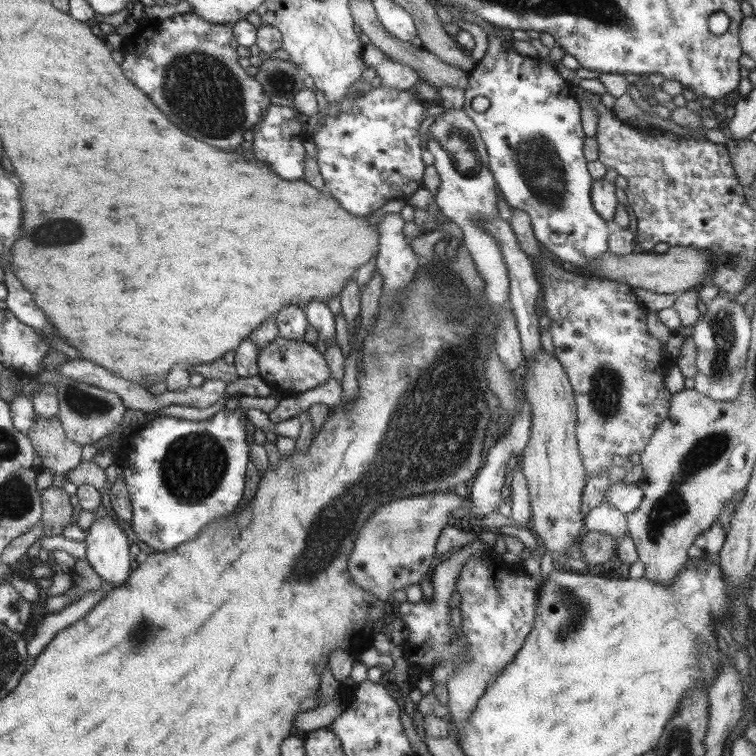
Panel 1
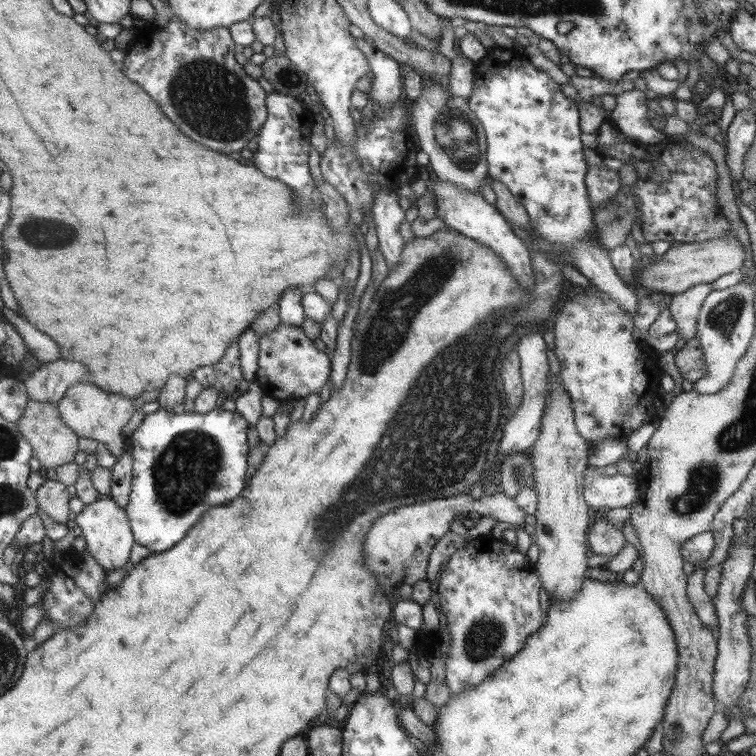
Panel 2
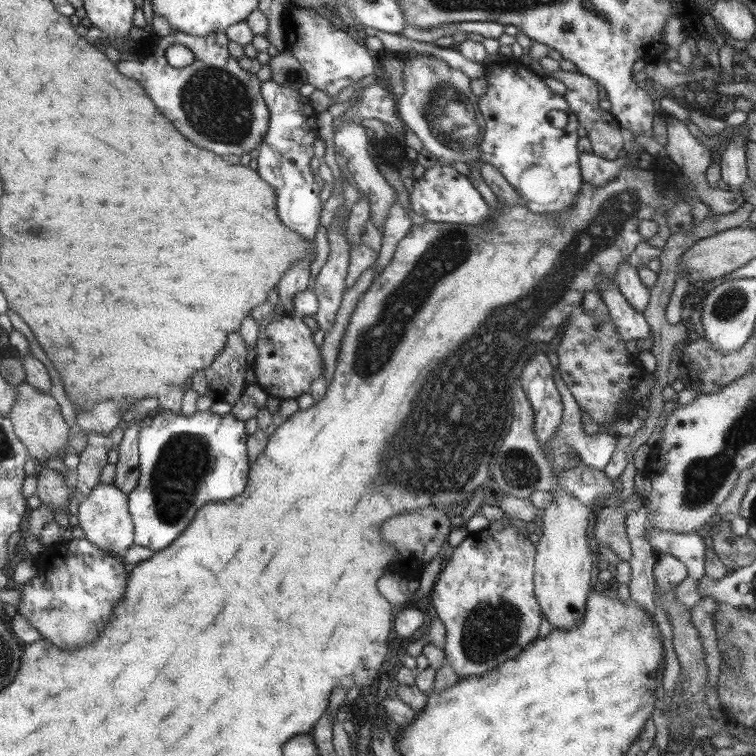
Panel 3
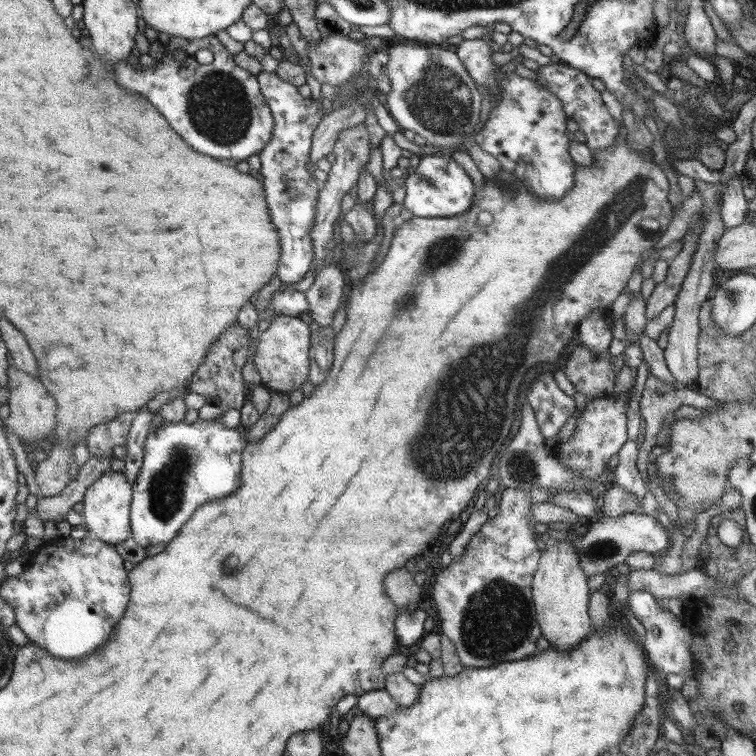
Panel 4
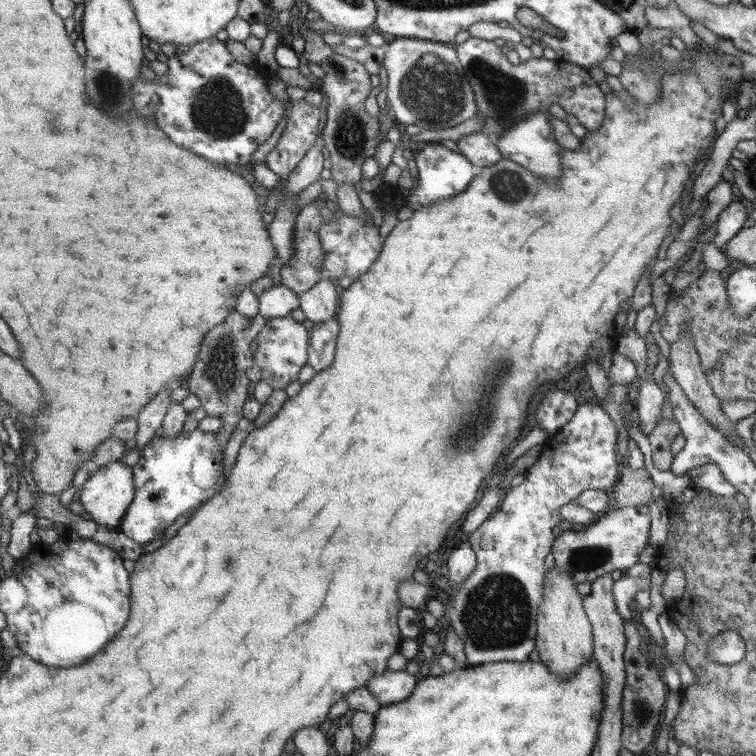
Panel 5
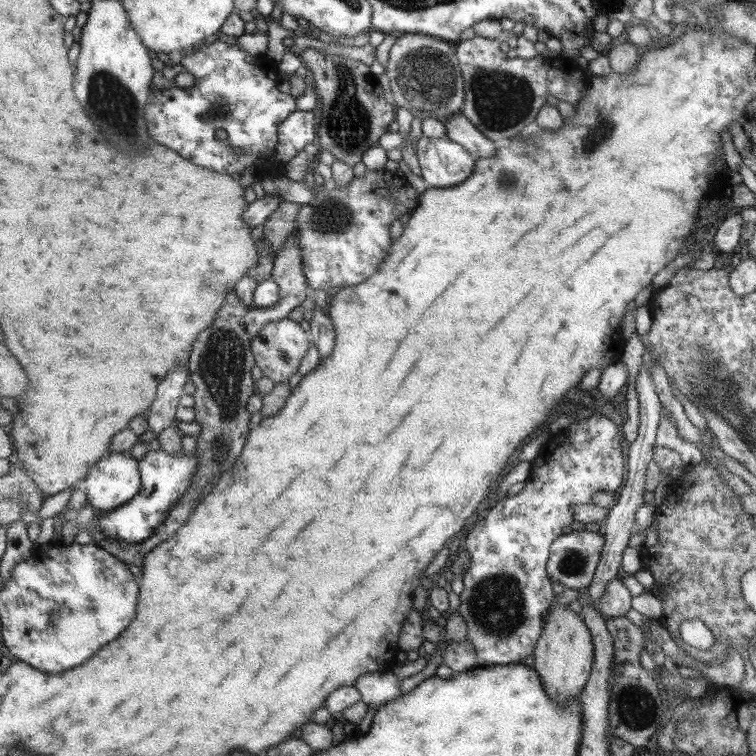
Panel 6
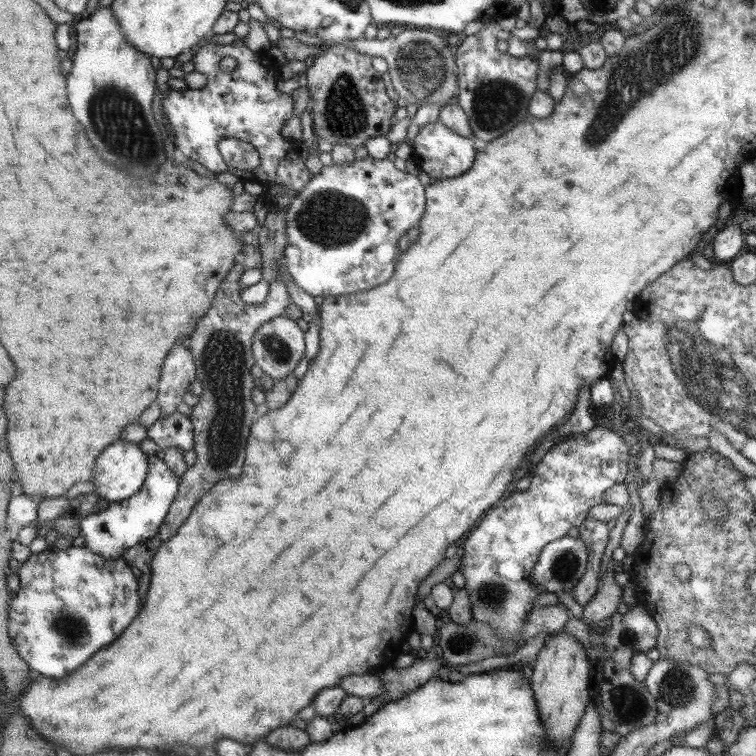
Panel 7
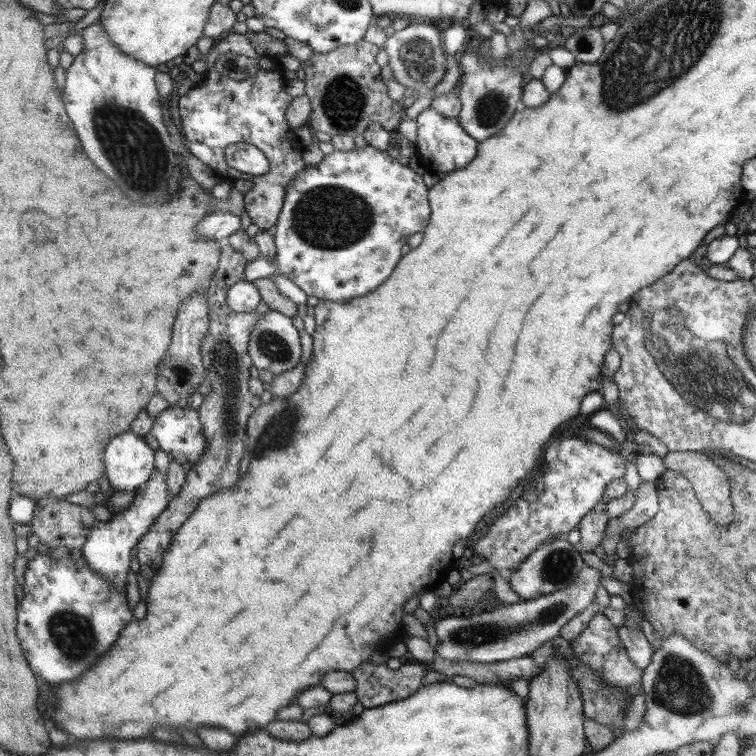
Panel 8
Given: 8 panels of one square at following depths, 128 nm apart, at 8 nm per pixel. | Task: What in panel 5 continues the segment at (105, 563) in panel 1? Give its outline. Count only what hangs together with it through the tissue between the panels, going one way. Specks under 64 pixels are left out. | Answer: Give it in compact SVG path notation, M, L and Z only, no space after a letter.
M120 461L96 467L89 473L89 478L82 485L81 494L79 494L82 510L87 512L91 516L91 520L97 522L99 526L118 530L129 504L135 498L135 482L132 476L132 468Z

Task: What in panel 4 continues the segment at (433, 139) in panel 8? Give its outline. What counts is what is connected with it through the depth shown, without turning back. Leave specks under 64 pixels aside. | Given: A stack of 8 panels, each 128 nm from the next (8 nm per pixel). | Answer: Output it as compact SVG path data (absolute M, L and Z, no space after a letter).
M445 153L439 156L423 155L413 173L404 178L405 196L402 208L406 208L414 217L421 218L447 218L447 216L461 214L469 210L473 200L474 187L471 179L450 157Z

